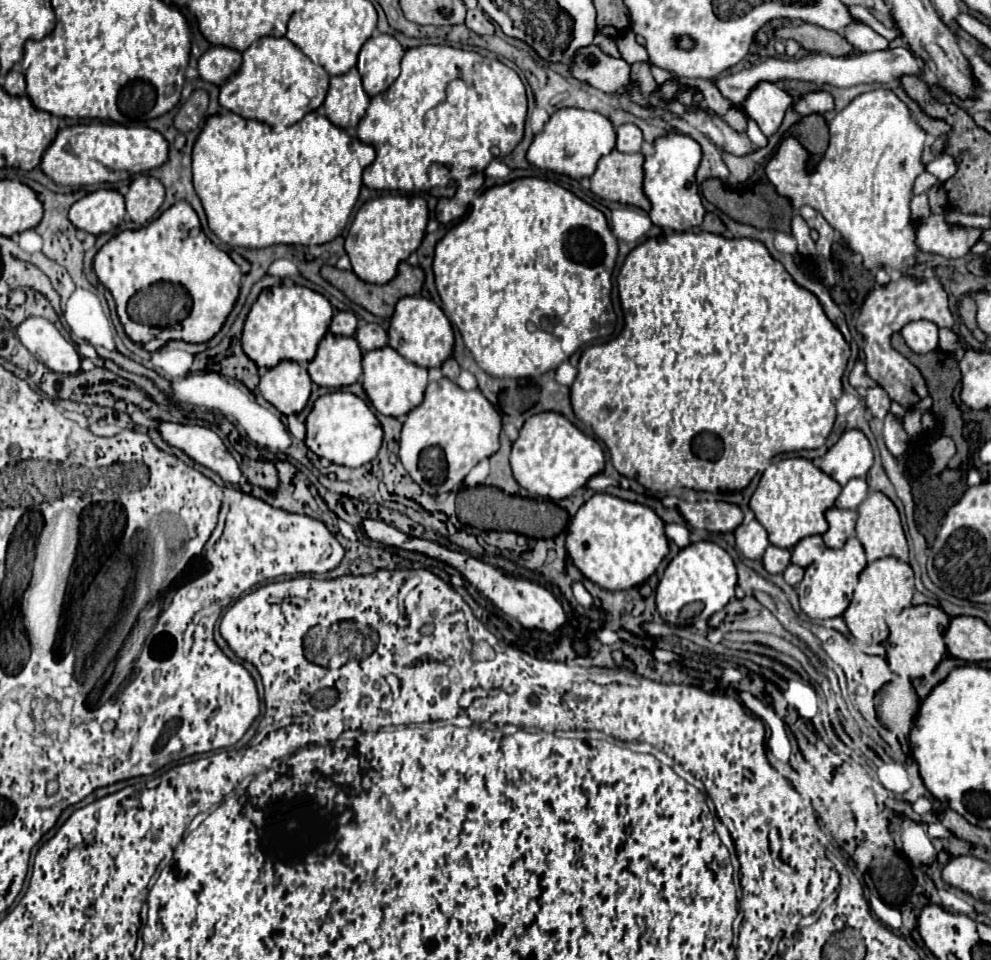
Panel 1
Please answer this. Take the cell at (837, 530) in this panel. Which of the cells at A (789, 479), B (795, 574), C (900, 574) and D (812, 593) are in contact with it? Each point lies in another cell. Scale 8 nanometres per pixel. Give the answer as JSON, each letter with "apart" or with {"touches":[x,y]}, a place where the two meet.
{"A":{"touches":[826,520]},"B":"apart","C":"apart","D":{"touches":[842,545]}}

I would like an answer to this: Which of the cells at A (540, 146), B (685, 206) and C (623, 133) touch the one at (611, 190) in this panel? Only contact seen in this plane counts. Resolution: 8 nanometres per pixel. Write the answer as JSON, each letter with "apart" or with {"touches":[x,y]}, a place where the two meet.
{"A":{"touches":[600,159]},"B":{"touches":[642,185]},"C":{"touches":[626,152]}}

